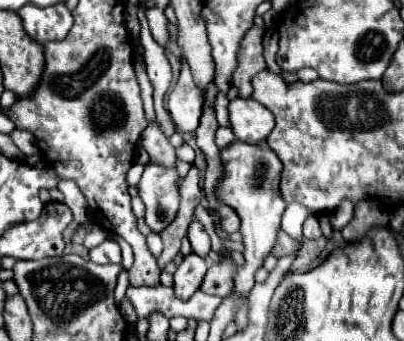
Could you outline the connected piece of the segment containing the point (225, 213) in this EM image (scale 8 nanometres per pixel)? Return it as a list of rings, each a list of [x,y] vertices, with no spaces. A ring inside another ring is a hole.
[[[220,206],[220,208],[216,208],[216,214],[220,216],[220,222],[222,222],[222,224],[220,224],[220,226],[222,226],[222,232],[226,232],[228,236],[240,228],[240,224],[238,224],[240,220],[238,220],[236,212],[232,212],[232,208]]]

